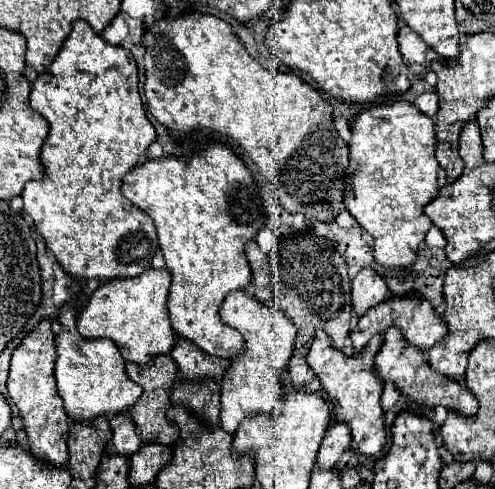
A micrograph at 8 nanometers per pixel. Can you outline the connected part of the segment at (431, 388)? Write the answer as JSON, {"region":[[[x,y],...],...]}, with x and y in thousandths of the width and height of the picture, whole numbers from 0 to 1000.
{"region":[[[788,671],[776,683],[776,703],[768,712],[768,720],[760,724],[756,736],[756,761],[768,777],[776,781],[792,781],[816,810],[832,814],[832,822],[840,822],[844,830],[861,830],[861,834],[881,834],[881,830],[897,830],[905,838],[929,843],[933,851],[958,851],[966,843],[966,818],[949,806],[949,798],[929,785],[917,781],[885,761],[873,761],[865,740],[857,740],[853,720],[832,712],[808,683],[804,671]]]}

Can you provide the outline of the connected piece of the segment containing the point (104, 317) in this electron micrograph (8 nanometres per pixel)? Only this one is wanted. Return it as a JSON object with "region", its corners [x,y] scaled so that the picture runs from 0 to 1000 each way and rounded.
{"region":[[[299,548],[291,560],[275,569],[238,569],[202,581],[182,605],[178,626],[154,650],[158,679],[178,695],[194,691],[234,695],[242,724],[255,740],[307,744],[311,728],[343,724],[343,712],[352,712],[356,695],[335,626],[339,589],[343,589],[343,560],[335,548],[327,552]]]}

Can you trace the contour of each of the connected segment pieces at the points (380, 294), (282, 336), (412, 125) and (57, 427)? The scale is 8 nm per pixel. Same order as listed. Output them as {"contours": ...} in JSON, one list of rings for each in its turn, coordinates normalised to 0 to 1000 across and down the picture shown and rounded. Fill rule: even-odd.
{"contours":[[[[731,548],[711,573],[711,626],[719,646],[731,646],[743,630],[764,626],[780,609],[784,585],[752,548]]],[[[493,593],[465,597],[444,630],[453,663],[477,671],[497,695],[497,720],[469,736],[465,757],[448,777],[448,843],[444,867],[461,888],[477,888],[485,863],[501,851],[549,843],[562,830],[562,810],[570,810],[574,765],[594,716],[598,671],[574,646],[566,630],[541,630],[517,609],[497,605]]],[[[800,209],[792,217],[743,217],[711,254],[707,286],[707,348],[699,376],[699,429],[752,483],[752,515],[776,548],[820,548],[844,524],[873,450],[857,442],[857,421],[885,397],[885,331],[881,331],[881,270],[877,249],[861,241],[836,213]]],[[[85,654],[69,679],[61,679],[44,703],[28,716],[24,740],[20,740],[20,769],[16,769],[16,806],[32,834],[40,838],[40,855],[48,863],[48,879],[61,904],[61,928],[101,953],[129,953],[137,945],[137,916],[133,916],[133,896],[137,896],[137,851],[125,830],[125,814],[113,802],[113,777],[109,777],[109,740],[113,740],[113,695],[109,679],[101,671],[101,654]]]]}

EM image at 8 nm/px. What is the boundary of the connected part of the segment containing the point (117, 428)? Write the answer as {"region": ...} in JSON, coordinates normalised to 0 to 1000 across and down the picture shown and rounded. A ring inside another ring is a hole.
{"region":[[[259,847],[226,851],[222,871],[226,871],[230,892],[222,900],[222,912],[214,916],[218,933],[226,933],[226,928],[267,933],[287,912],[287,900],[283,900],[283,892],[275,883],[275,871],[271,871],[271,863],[267,863],[267,855]]]}

